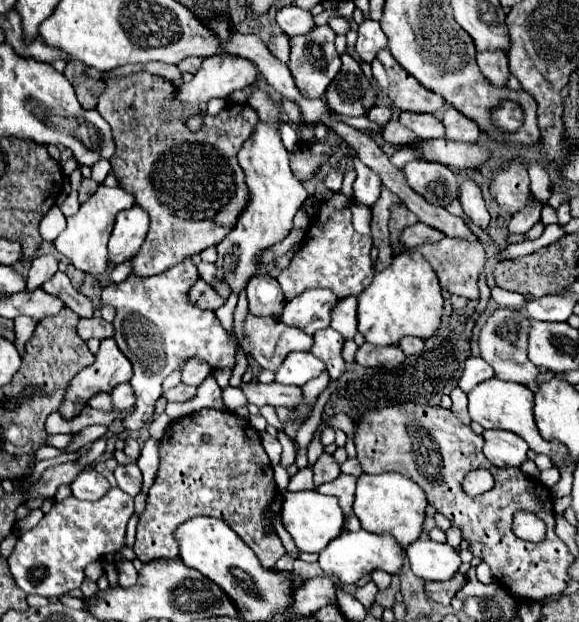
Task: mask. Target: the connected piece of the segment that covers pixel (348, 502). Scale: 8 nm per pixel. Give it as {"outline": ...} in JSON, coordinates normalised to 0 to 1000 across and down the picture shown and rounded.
{"outline":[[[587,760],[577,773],[570,777],[560,777],[549,783],[553,793],[560,796],[577,796],[584,799],[584,809],[594,822],[594,831],[601,834],[604,825],[608,825],[608,805],[611,805],[611,786],[615,786],[615,767],[611,764],[598,764],[598,760]]]}

